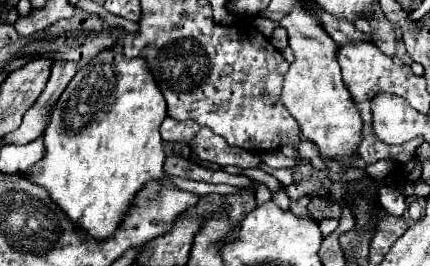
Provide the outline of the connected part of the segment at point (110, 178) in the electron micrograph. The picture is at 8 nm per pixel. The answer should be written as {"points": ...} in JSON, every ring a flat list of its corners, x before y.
{"points":[[105,49,75,73,67,89,57,99,55,107,51,109,49,123,43,131,45,157,31,165,25,171,25,177,49,193,53,203,69,217,69,221,83,237,99,241,115,233,115,229,121,225,121,219,125,219,125,215,133,207,135,195,149,181,168,179,180,189,200,196,238,192,238,188,230,185,186,180,167,175,163,171,163,161,167,155,163,149,163,139,159,135,159,125,165,117,165,99,153,75,149,75,149,69,145,67,145,59,125,59,119,51]]}

